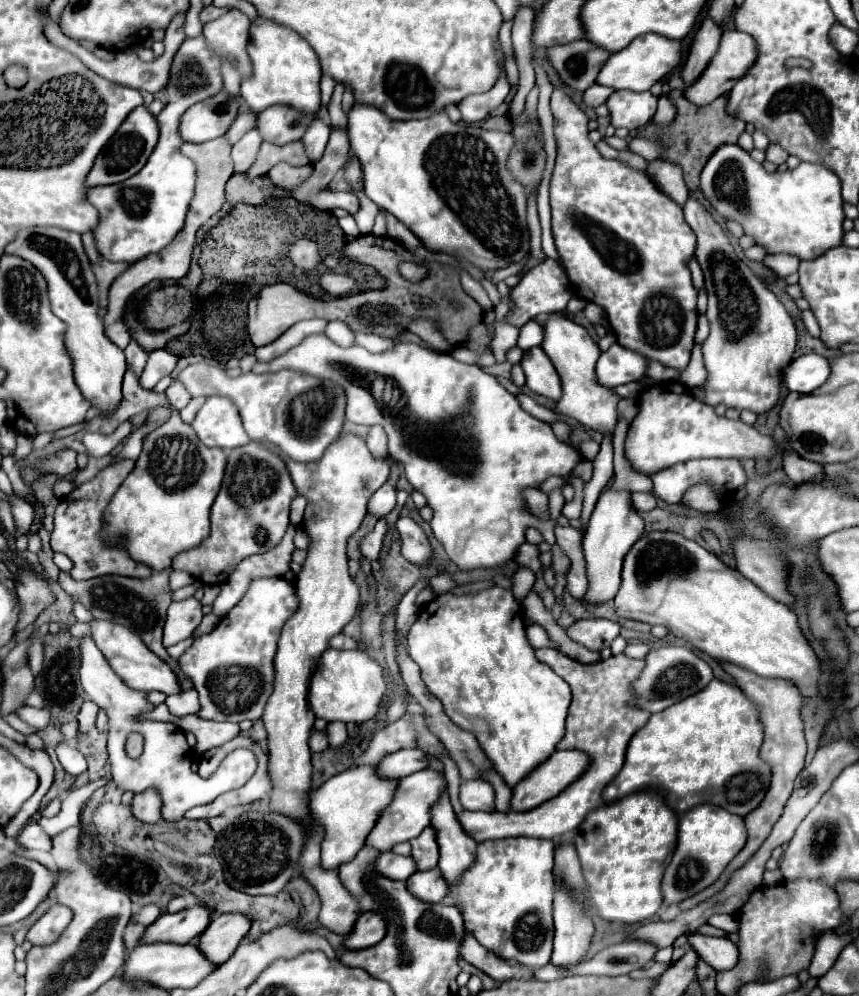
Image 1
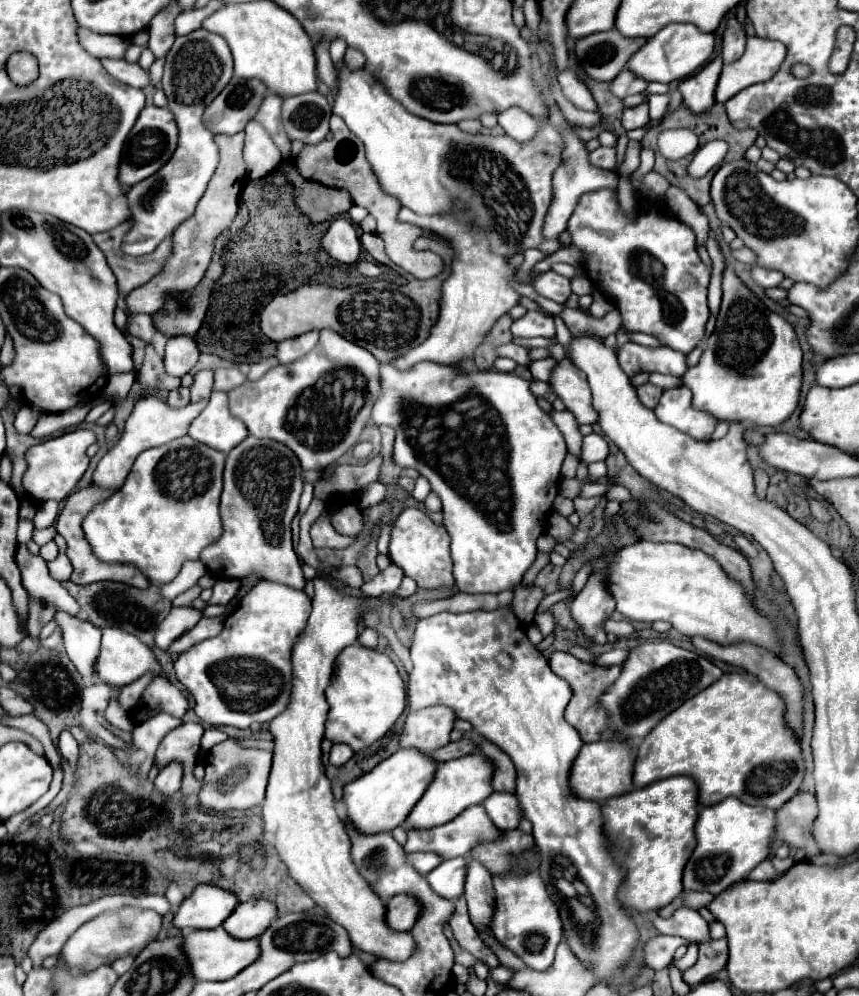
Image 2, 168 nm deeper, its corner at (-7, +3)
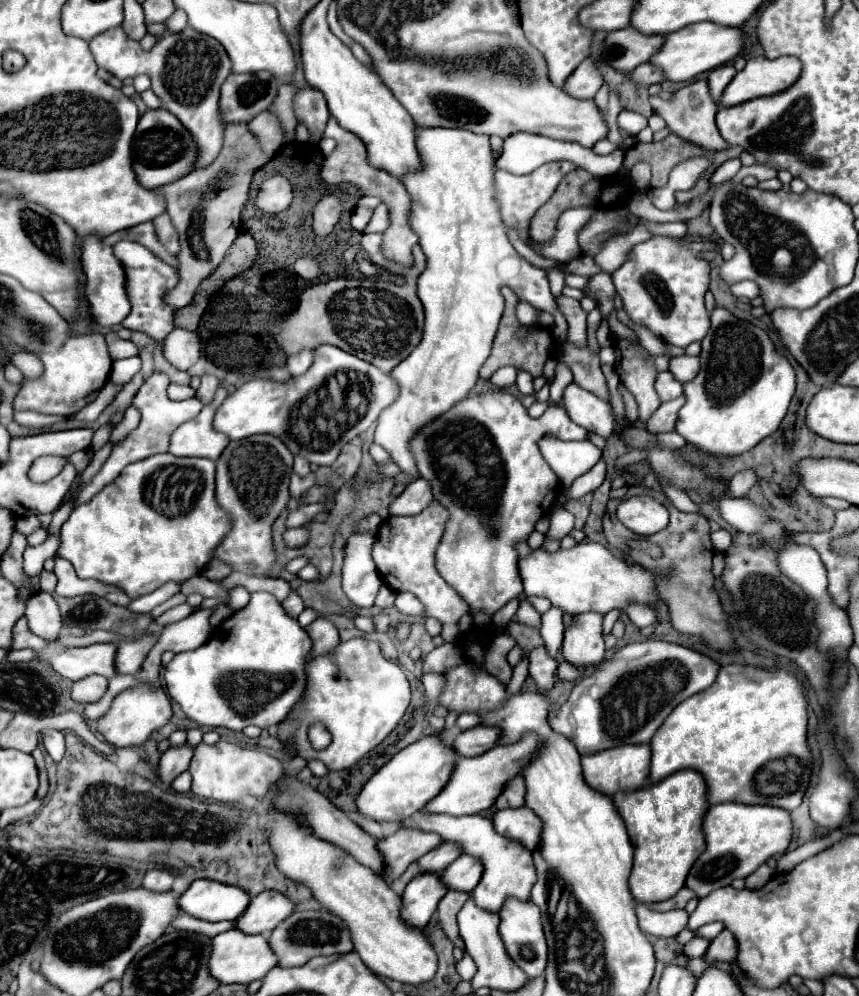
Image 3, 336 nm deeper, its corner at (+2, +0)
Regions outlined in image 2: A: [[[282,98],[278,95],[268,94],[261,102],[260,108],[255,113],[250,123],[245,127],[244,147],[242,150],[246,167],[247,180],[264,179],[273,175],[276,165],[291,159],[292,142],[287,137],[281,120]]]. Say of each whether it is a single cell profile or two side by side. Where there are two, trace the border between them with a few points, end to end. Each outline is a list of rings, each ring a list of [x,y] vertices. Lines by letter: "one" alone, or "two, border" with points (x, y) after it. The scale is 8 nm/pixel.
A: two, border (251, 120), (258, 122), (266, 131), (279, 150), (283, 160)

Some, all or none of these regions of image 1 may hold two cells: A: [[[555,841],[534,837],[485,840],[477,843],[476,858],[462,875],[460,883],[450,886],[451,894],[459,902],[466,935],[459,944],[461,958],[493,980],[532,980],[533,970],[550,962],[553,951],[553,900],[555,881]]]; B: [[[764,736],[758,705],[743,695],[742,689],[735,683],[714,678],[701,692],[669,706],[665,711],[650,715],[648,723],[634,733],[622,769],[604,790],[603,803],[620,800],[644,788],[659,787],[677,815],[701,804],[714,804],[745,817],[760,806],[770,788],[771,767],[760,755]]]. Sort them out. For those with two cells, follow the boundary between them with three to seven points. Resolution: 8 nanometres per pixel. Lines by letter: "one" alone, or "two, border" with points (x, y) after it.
A: two, border (467, 932), (469, 931), (484, 947), (497, 955), (516, 960), (533, 969)
B: one

